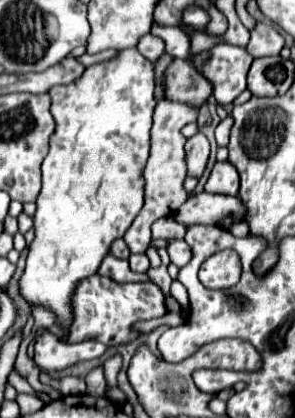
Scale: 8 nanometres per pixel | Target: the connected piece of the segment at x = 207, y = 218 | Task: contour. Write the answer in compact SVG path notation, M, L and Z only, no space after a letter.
M203 191L189 195L183 207L179 207L175 213L175 219L183 223L219 223L229 213L233 213L235 219L243 217L243 205L239 197L211 195Z

